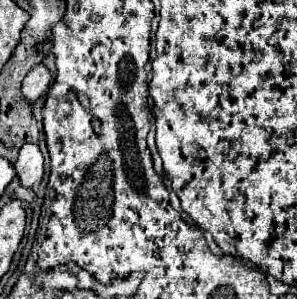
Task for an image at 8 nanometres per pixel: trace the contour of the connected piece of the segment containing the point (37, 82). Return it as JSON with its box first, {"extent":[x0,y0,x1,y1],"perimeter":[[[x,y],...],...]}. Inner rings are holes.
{"extent":[21,64,51,106],"perimeter":[[[43,64],[35,66],[35,68],[23,78],[23,84],[21,84],[21,92],[23,92],[25,100],[33,106],[33,104],[47,92],[49,82],[51,82],[49,70],[47,70]]]}

